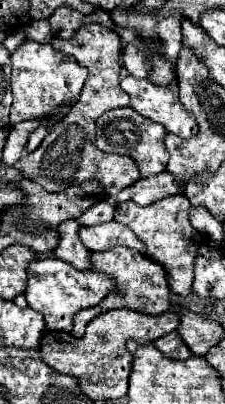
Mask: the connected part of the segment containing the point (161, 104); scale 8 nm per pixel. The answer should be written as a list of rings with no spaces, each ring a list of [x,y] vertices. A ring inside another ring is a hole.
[[[127,75],[121,79],[121,89],[131,97],[129,105],[139,115],[161,123],[169,133],[179,137],[197,135],[195,119],[179,103],[177,81],[169,85],[155,85],[149,79],[135,79],[133,75]]]

